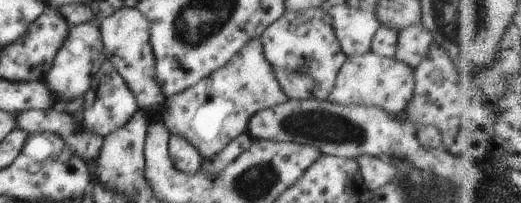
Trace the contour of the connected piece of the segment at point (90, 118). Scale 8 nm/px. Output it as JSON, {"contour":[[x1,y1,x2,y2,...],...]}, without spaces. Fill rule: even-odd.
{"contour":[[108,60,96,72,94,82,92,82,92,90,96,92,96,96,86,96,85,91,82,108,76,114,71,114,74,118,74,124,76,124,76,130,80,130,80,132,92,132,92,134,106,136,106,134,122,128,139,108,132,90,122,80,122,76,118,74,113,63]]}

